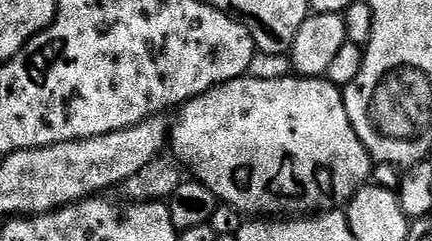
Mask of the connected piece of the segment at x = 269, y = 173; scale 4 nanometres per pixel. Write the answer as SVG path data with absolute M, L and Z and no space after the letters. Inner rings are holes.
M242 77L232 79L218 87L212 87L207 93L190 99L176 112L177 120L174 118L171 123L171 151L172 158L186 172L189 171L196 182L207 185L211 193L222 203L230 203L237 211L248 213L253 217L305 217L310 213L324 213L334 209L341 209L352 199L353 194L360 187L370 182L375 166L374 160L369 158L369 151L359 141L355 129L351 125L351 117L347 117L345 108L345 97L342 88L329 82L328 78L307 79L304 77L286 77L283 79L250 79Z

